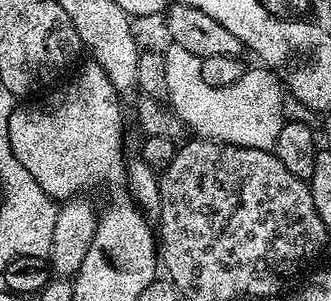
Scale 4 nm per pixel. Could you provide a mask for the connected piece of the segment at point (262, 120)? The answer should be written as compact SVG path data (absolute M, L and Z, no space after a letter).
M171 44L168 47L165 50L169 72L166 101L192 135L241 148L274 149L285 121L285 104L281 95L251 94L246 81L232 86L205 84L205 76L201 76L201 59L193 56L193 52L185 52L185 48L180 46Z

